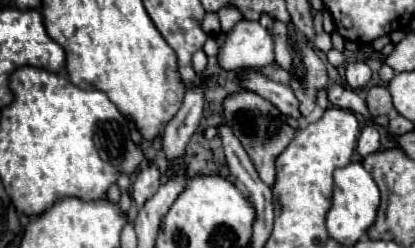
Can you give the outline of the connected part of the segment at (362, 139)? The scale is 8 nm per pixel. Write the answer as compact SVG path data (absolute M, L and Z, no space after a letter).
M368 124L362 128L360 136L358 136L358 144L356 144L356 150L360 156L368 156L372 152L376 152L380 146L380 132L376 126Z

